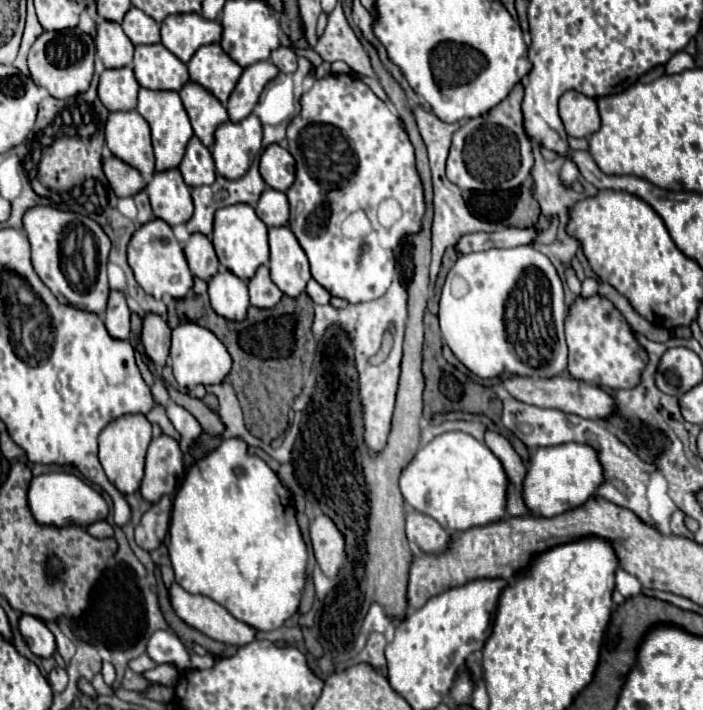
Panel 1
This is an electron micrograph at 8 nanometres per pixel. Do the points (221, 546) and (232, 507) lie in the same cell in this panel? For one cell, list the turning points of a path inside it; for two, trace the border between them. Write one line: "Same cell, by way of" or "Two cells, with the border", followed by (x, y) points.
Same cell, by way of (227, 527)

